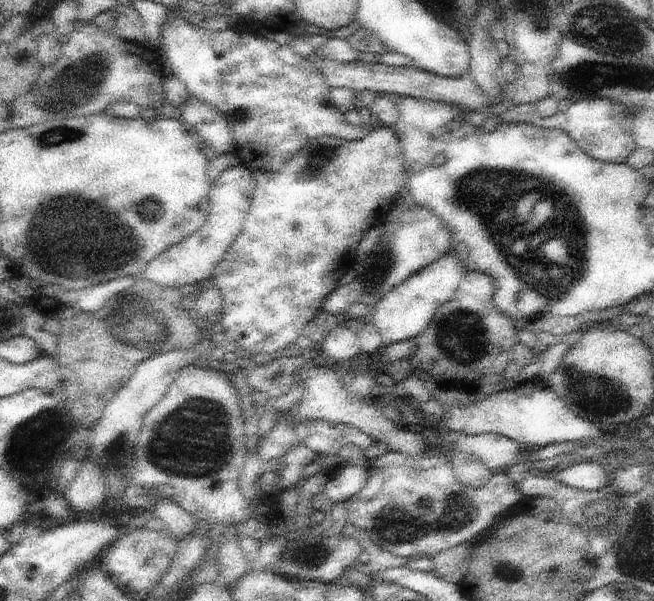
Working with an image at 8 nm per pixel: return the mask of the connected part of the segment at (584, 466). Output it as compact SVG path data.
M587 460L579 461L569 467L564 466L555 477L566 486L580 488L580 490L588 492L604 488L610 480L606 469L602 468L602 464Z

